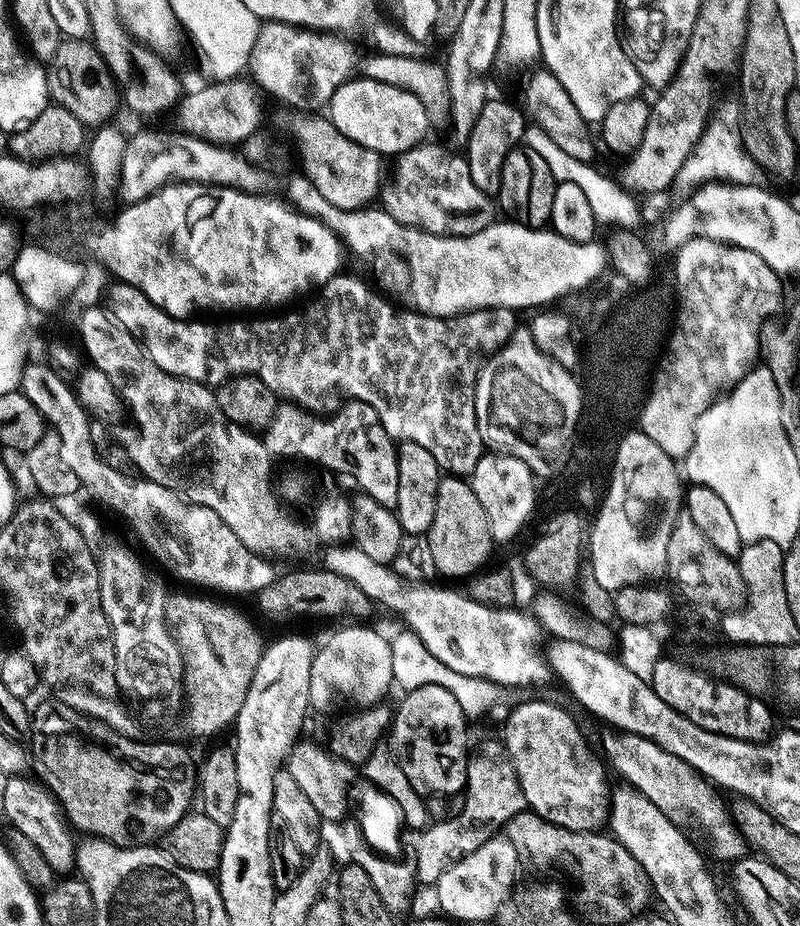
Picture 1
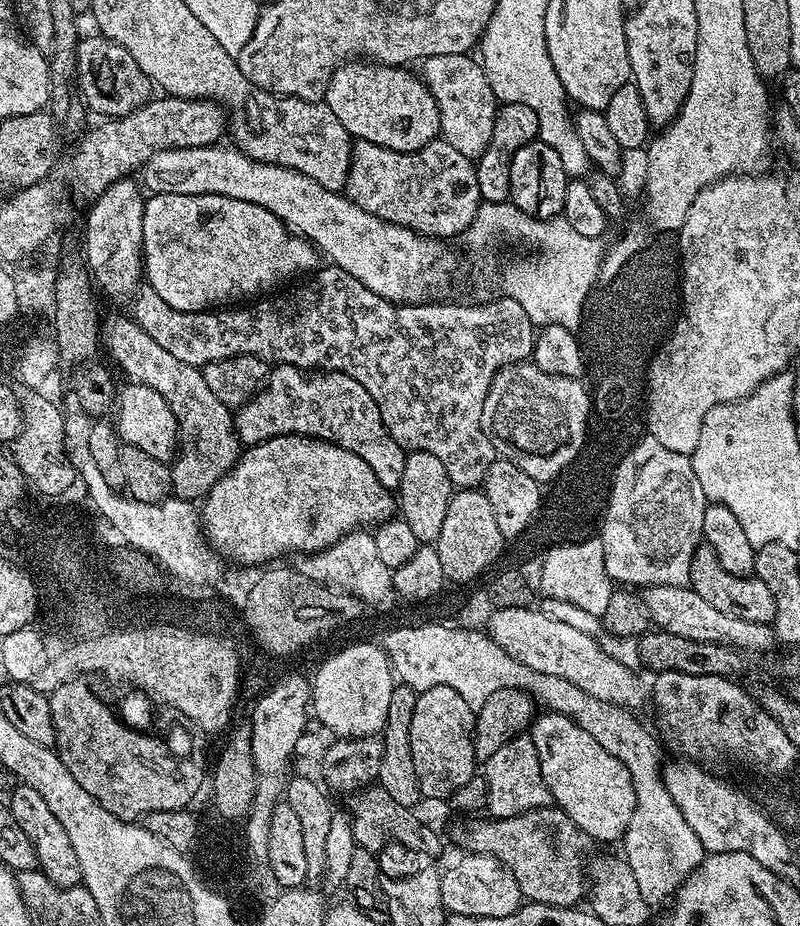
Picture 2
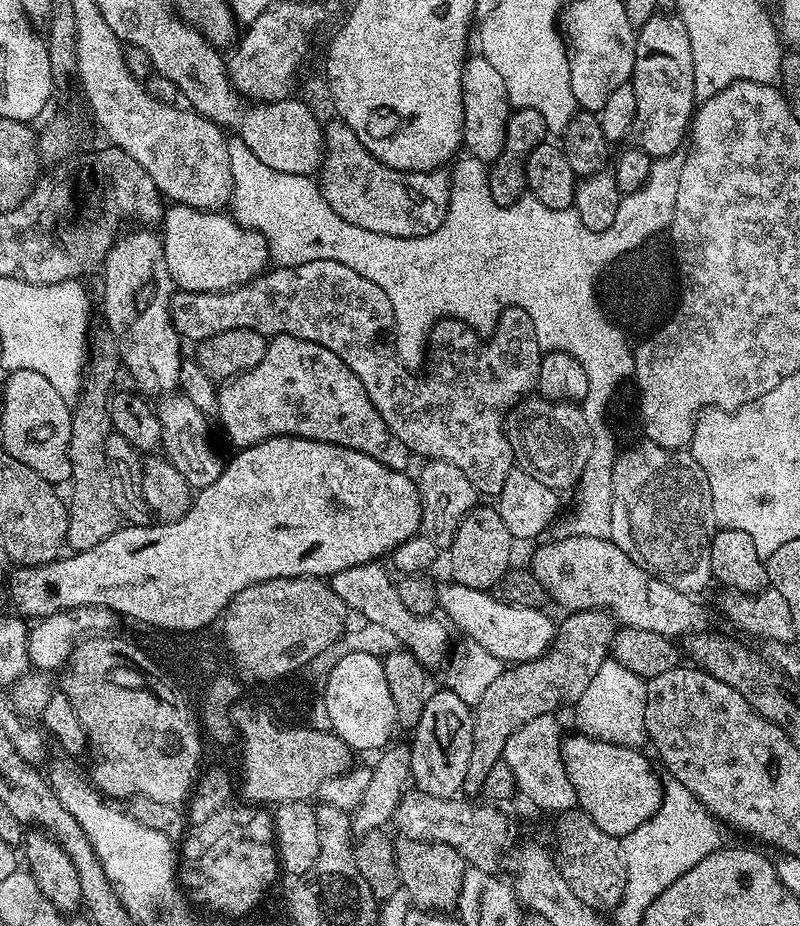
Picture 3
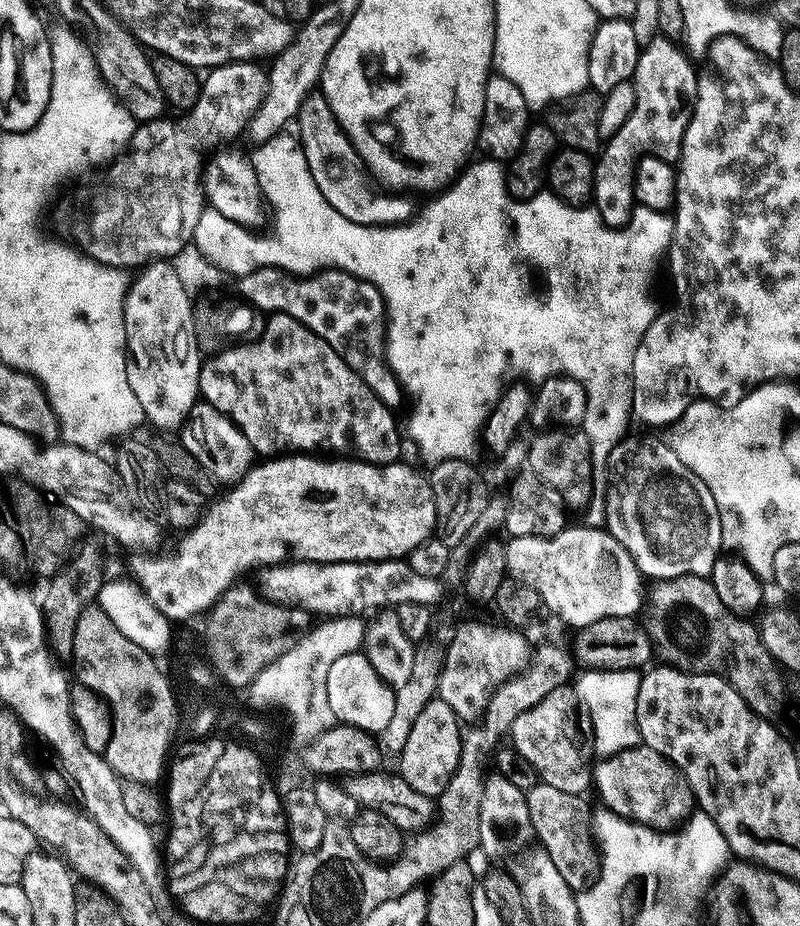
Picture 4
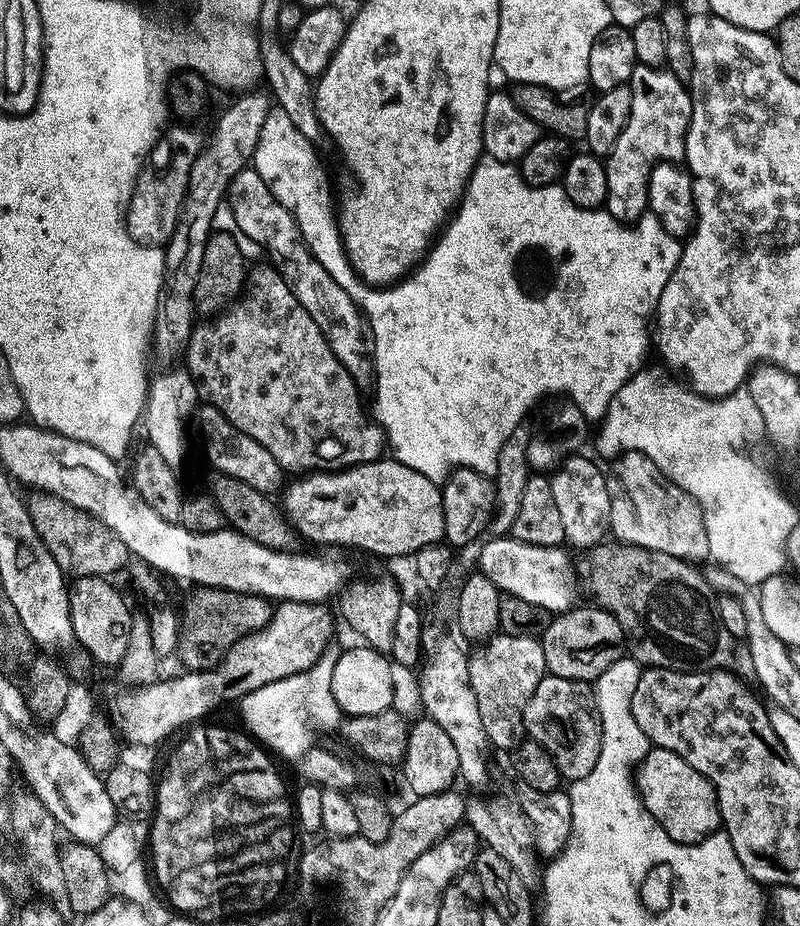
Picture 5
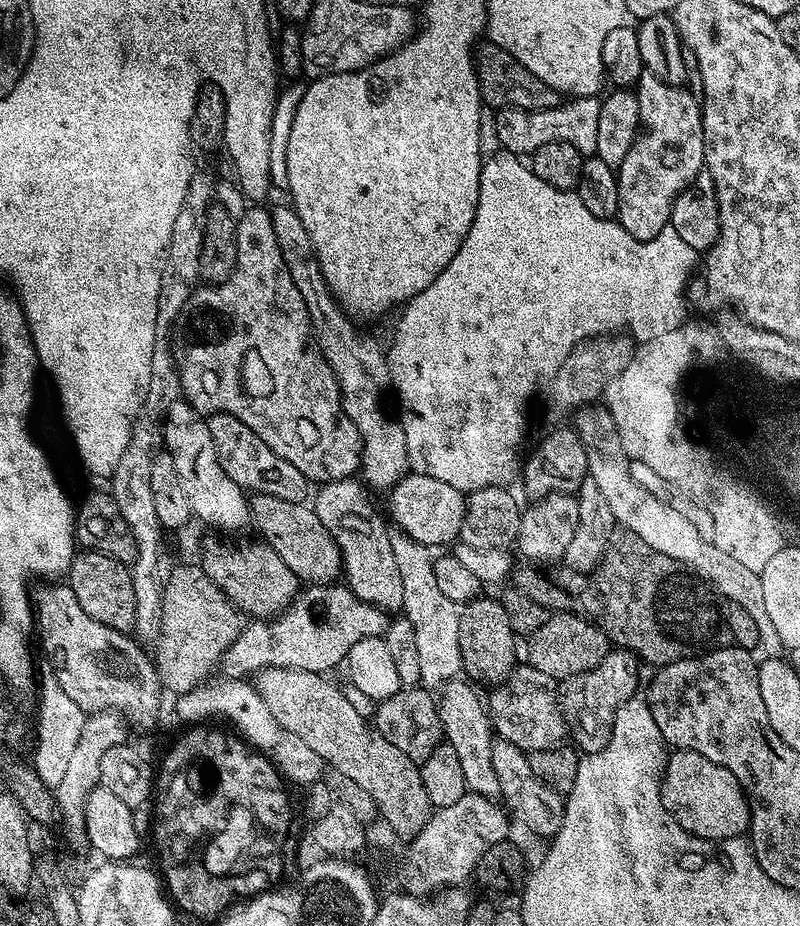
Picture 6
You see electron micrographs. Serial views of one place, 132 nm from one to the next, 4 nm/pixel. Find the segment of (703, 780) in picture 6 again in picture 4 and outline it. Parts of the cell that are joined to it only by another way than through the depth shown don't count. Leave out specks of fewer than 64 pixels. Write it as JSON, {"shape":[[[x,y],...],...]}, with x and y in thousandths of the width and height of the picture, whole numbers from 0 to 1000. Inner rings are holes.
{"shape":[[[786,810],[771,812],[744,826],[743,851],[756,863],[756,871],[774,881],[784,881],[798,890],[821,896],[840,896],[854,891],[868,876],[868,861],[855,839],[821,812]]]}

